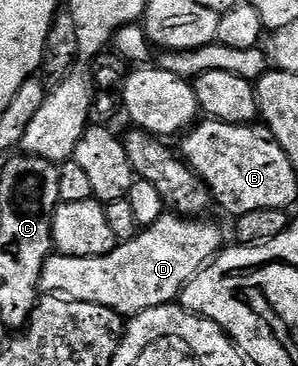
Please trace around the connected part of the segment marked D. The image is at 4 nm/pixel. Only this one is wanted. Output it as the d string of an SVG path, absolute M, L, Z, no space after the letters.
M163 213L160 221L156 221L156 225L139 230L138 236L127 243L119 243L118 246L113 247L106 255L91 255L89 259L81 259L80 257L68 257L67 255L55 254L52 259L52 271L54 267L54 287L52 287L53 294L64 299L75 299L81 303L99 303L108 309L112 309L123 317L133 317L147 311L153 307L164 307L173 304L175 300L181 296L182 290L188 285L188 281L192 281L192 277L196 277L202 272L202 268L223 250L224 242L222 243L222 231L214 223L205 223L205 218L199 217L197 219L188 219L181 215L173 213Z

